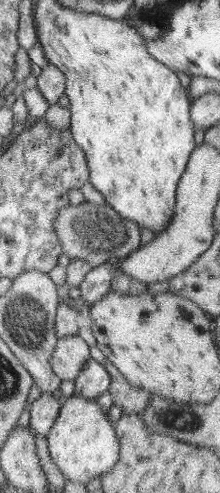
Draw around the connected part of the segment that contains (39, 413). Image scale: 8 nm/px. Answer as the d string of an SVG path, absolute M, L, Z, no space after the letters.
M42 392L33 403L29 411L29 425L32 431L47 438L52 424L56 422L62 404L58 394Z

